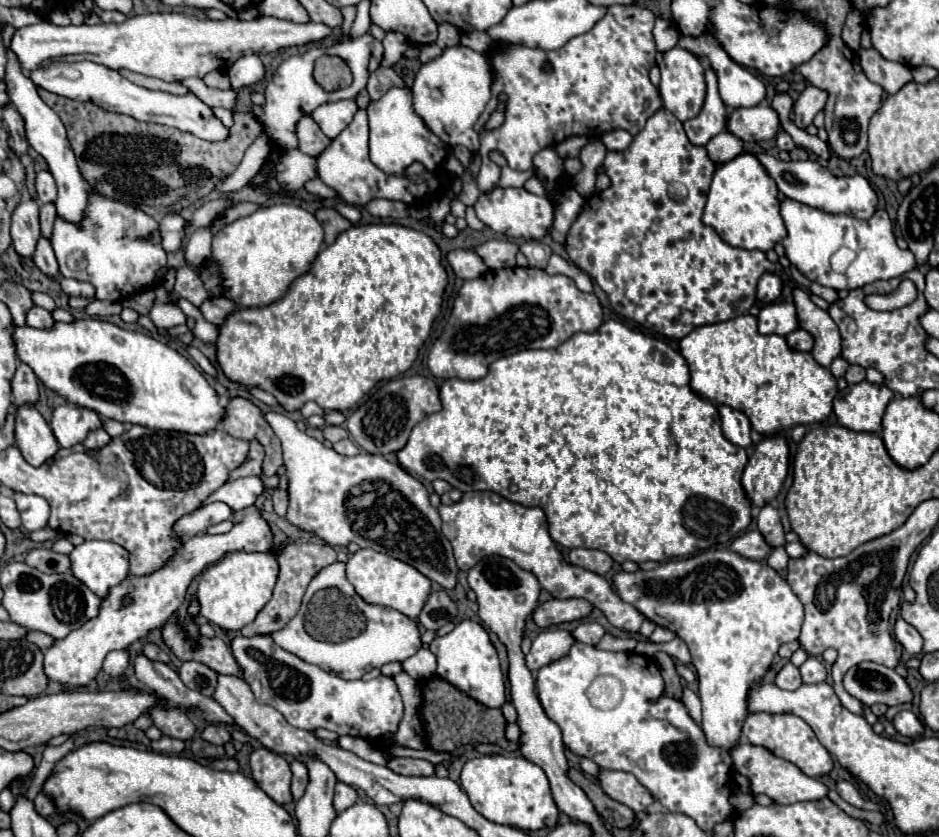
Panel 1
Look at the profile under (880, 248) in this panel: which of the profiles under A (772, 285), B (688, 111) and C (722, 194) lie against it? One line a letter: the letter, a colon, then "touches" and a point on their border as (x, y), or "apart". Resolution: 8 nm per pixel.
A: apart
B: apart
C: touches (783, 222)

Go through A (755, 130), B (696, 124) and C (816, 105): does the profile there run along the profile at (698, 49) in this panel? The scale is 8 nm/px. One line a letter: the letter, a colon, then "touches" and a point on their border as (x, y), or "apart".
A: touches (746, 107)
B: touches (718, 88)
C: apart

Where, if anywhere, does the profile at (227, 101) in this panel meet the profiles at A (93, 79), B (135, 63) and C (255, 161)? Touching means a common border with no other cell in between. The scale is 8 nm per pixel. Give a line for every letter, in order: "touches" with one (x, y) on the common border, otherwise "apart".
A: touches (201, 99)
B: touches (190, 78)
C: apart

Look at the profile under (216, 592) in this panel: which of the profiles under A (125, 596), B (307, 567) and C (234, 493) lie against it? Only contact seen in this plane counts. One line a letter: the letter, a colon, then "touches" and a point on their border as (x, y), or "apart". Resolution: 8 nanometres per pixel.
A: touches (234, 552)
B: touches (269, 599)
C: apart

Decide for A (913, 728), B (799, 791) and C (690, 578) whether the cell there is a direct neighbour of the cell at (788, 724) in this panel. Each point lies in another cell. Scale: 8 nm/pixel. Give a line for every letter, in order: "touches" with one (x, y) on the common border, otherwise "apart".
A: apart
B: touches (781, 758)
C: touches (742, 727)

